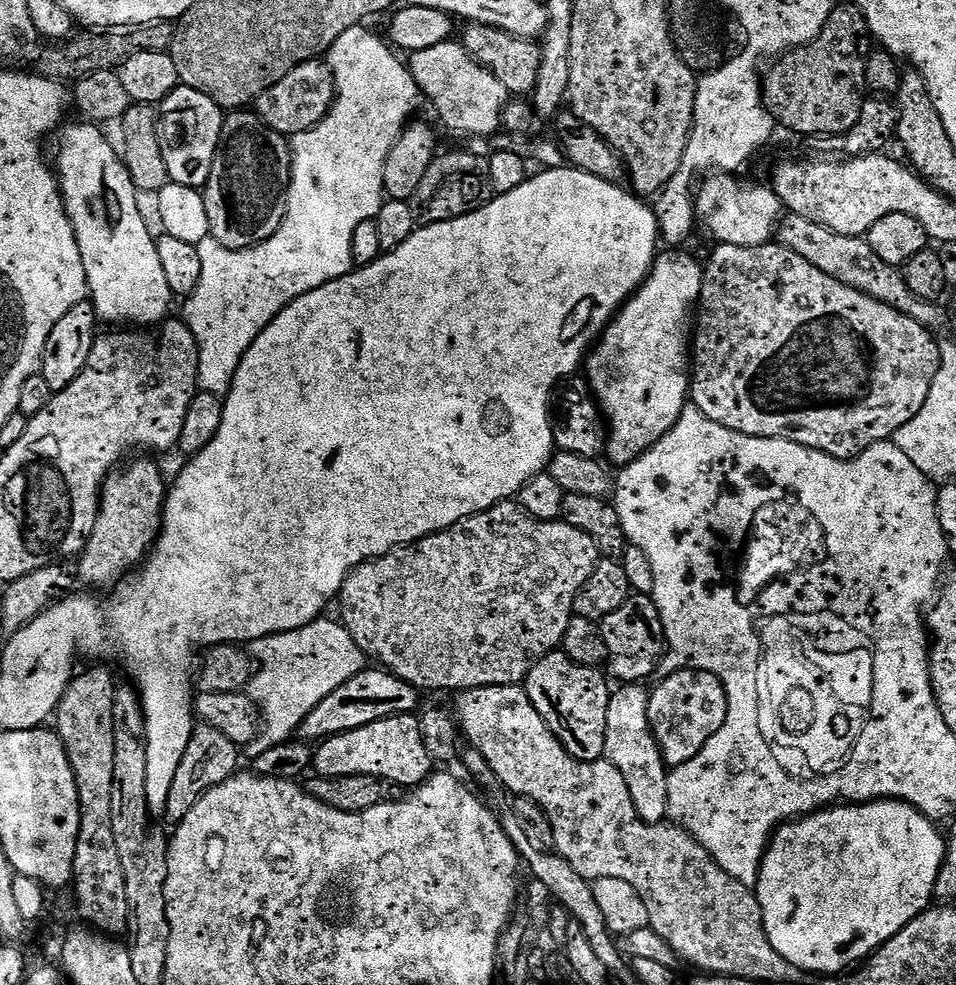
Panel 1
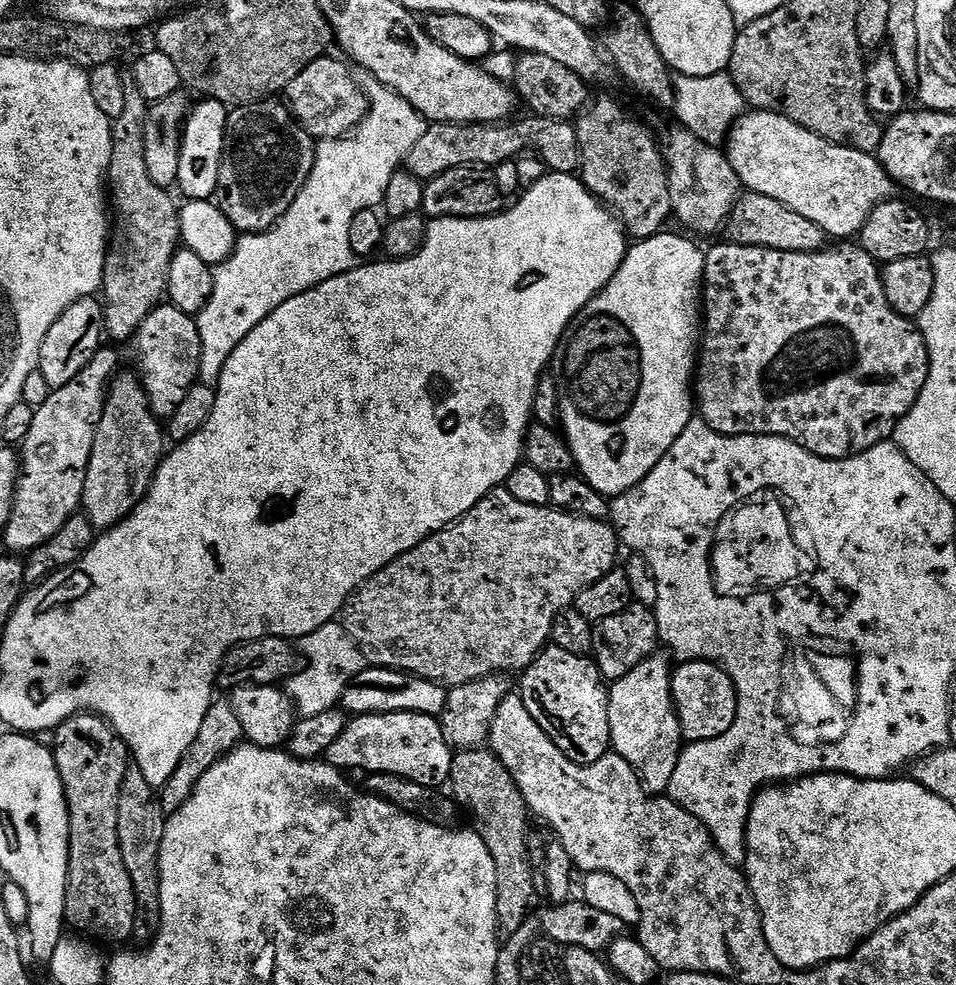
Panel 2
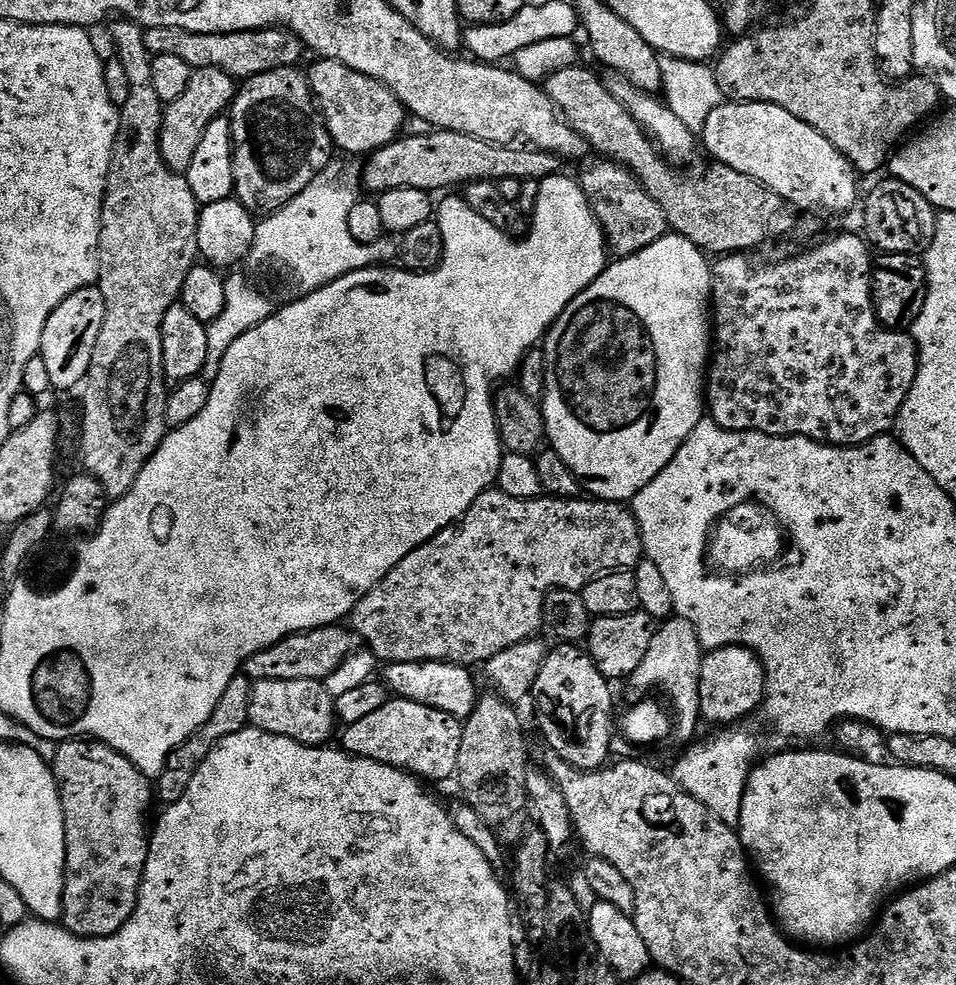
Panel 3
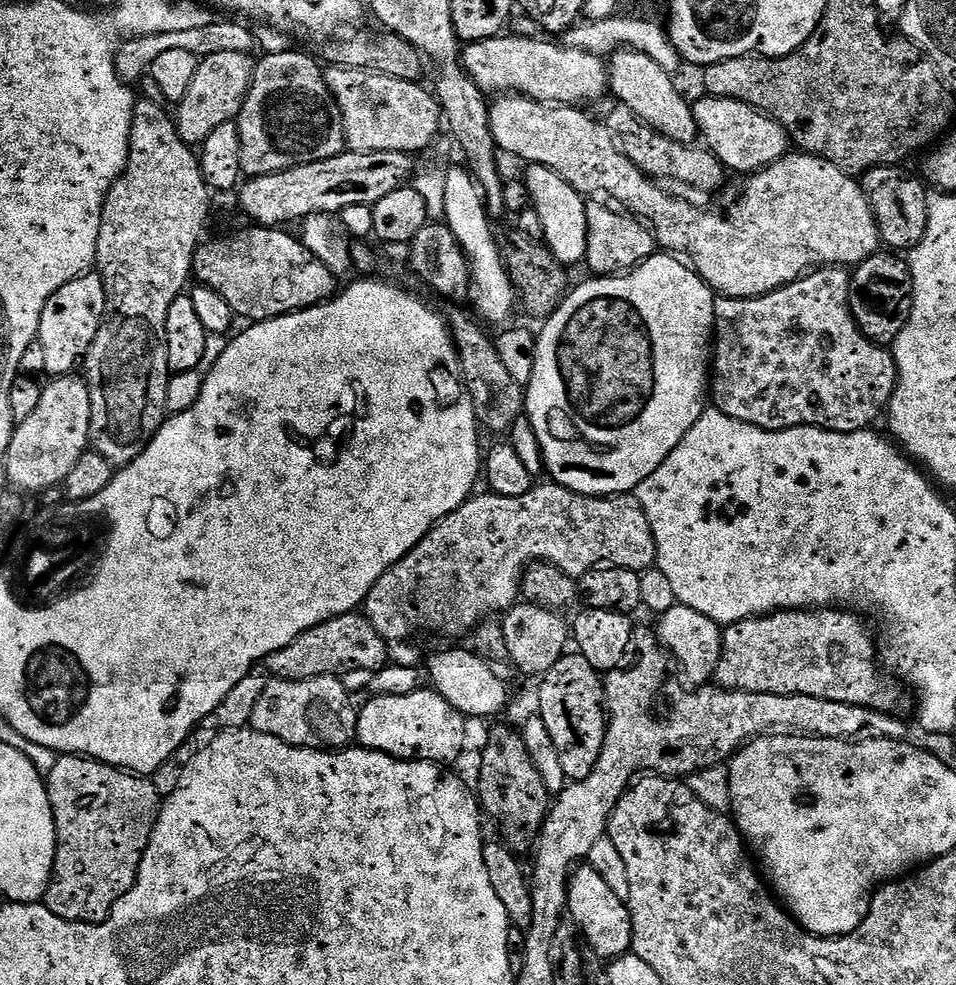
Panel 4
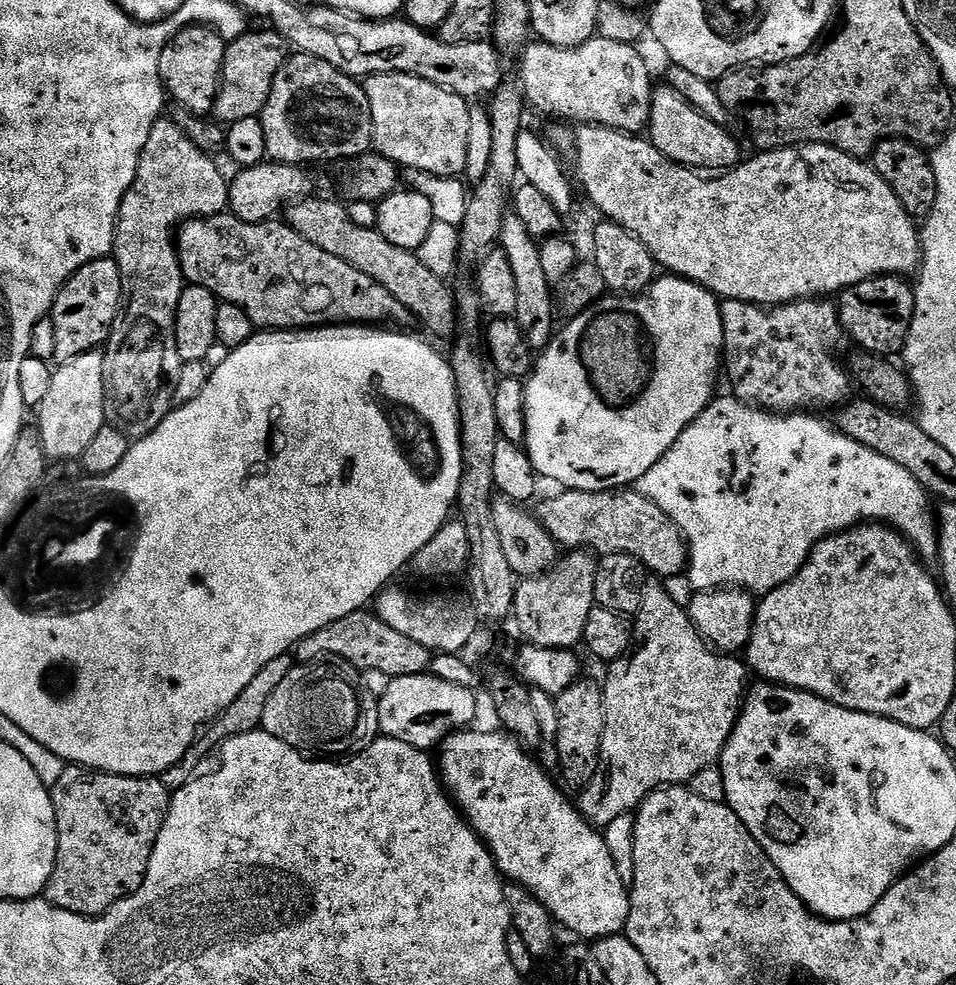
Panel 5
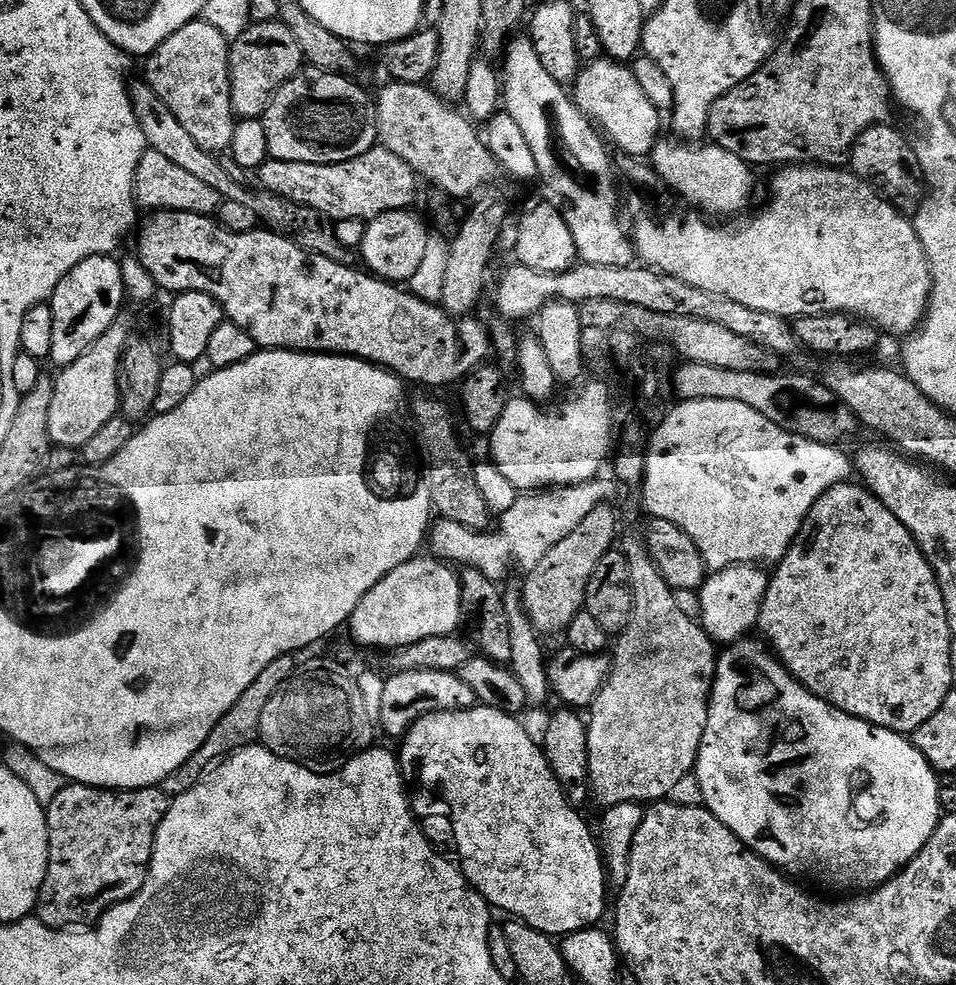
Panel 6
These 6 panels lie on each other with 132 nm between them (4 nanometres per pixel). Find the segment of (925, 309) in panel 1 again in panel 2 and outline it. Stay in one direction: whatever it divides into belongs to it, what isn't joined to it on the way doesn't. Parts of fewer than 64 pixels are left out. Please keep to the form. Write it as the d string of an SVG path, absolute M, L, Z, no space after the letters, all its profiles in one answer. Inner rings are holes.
M748 192L736 201L735 208L727 225L731 243L743 244L745 248L777 248L783 252L819 252L825 247L824 231L810 218L802 218L802 214L794 214L790 206L782 206L782 202L774 202L774 198L766 198L766 194Z

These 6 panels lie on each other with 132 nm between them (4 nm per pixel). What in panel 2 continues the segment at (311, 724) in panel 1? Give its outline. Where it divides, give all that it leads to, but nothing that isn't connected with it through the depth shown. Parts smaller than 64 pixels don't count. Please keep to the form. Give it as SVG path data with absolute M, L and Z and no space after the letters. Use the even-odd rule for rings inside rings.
M365 667L356 675L356 681L344 692L342 708L352 716L369 716L370 714L390 714L391 712L417 712L437 718L444 715L448 705L448 688L435 684L411 672L396 672L393 668Z

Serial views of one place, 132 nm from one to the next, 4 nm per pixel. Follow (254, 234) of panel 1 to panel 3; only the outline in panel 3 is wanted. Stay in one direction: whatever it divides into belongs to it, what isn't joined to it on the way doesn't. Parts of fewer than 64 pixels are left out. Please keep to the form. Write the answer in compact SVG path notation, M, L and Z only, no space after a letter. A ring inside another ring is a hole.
M293 66L249 76L237 91L236 99L232 101L230 119L234 196L248 212L256 214L260 211L261 217L270 216L278 209L285 208L331 165L328 163L332 160L334 145L324 125L324 119L320 117L320 109L316 107L316 99L312 96L307 75L303 71L299 72L300 70Z

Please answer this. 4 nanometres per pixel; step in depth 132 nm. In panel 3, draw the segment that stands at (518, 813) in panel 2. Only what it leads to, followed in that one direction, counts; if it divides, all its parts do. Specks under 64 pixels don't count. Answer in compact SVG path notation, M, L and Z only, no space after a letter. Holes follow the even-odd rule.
M486 692L477 699L475 711L462 726L462 742L459 743L454 778L462 792L461 799L492 828L506 823L524 806L530 761L524 730L516 711L507 700L493 692Z

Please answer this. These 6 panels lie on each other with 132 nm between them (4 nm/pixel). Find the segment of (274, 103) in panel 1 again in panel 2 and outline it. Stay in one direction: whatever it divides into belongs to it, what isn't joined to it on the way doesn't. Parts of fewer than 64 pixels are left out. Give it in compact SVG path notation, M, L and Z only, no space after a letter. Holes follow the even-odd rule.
M332 54L318 57L286 89L286 103L293 116L317 142L347 136L363 122L364 114L368 111L363 87L358 80L356 84L355 78L348 73L349 65L340 60L335 60Z

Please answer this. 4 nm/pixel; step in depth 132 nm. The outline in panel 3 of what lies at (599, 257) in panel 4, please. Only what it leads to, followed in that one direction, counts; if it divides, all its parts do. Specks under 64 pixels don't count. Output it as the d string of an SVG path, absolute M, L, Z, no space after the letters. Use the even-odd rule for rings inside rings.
M589 159L583 165L585 168L578 175L578 183L584 191L593 216L600 224L600 229L604 231L607 251L616 258L633 256L669 235L670 229L666 214L662 214L662 206L658 206L658 202L654 202L654 198L646 194L635 176L614 160L595 159Z

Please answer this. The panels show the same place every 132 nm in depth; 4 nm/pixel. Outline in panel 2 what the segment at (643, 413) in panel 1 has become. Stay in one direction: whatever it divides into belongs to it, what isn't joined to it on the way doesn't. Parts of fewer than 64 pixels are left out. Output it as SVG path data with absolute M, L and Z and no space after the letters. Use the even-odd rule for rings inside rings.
M671 230L659 232L645 240L633 243L624 256L622 266L610 278L610 282L584 309L570 322L564 331L564 337L556 348L554 357L554 379L560 387L560 424L562 435L568 441L568 449L576 459L579 475L594 490L604 496L615 498L623 492L629 492L654 466L658 466L660 459L667 454L670 446L678 442L682 430L694 419L694 373L698 367L698 345L702 340L702 289L704 287L704 257L705 253L692 240L684 236L675 236Z

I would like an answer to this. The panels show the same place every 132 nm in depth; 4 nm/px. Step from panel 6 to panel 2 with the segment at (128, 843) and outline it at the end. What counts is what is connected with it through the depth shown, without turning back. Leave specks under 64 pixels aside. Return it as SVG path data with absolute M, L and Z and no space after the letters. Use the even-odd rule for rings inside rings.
M79 712L77 716L70 717L55 729L56 747L54 755L58 774L62 778L64 797L68 803L68 817L70 818L70 846L68 847L68 881L66 882L66 906L64 907L64 918L67 927L73 933L79 934L92 942L104 944L120 944L123 940L131 941L134 930L134 914L136 903L134 902L134 885L130 883L130 873L126 871L126 862L122 862L122 846L118 846L118 794L122 790L122 778L126 778L126 770L130 766L130 753L127 744L103 716L97 716L95 712Z

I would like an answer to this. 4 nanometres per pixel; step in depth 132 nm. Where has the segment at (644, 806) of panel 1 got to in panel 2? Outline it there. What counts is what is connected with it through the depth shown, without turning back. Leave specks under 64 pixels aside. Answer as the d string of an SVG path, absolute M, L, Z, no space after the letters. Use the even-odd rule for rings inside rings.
M660 655L647 656L642 663L635 664L625 677L611 685L608 693L611 751L630 762L650 794L667 793L682 751L680 720L672 700L674 664L667 655Z

